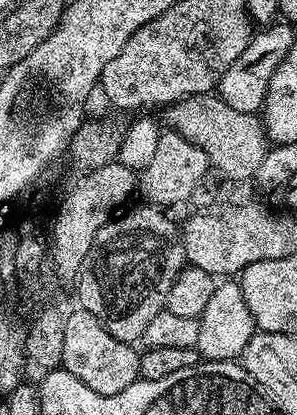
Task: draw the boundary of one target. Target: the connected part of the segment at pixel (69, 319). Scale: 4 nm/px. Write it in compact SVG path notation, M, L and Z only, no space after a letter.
M76 310L65 317L63 354L60 367L66 368L83 386L91 386L95 394L110 396L127 390L140 377L138 349L130 341L115 338L90 312Z

